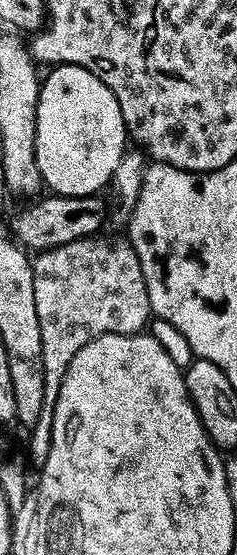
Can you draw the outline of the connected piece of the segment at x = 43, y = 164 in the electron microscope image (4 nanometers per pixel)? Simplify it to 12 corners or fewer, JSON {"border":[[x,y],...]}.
{"border":[[55,65],[36,107],[36,173],[51,194],[114,179],[128,134],[92,71]]}

